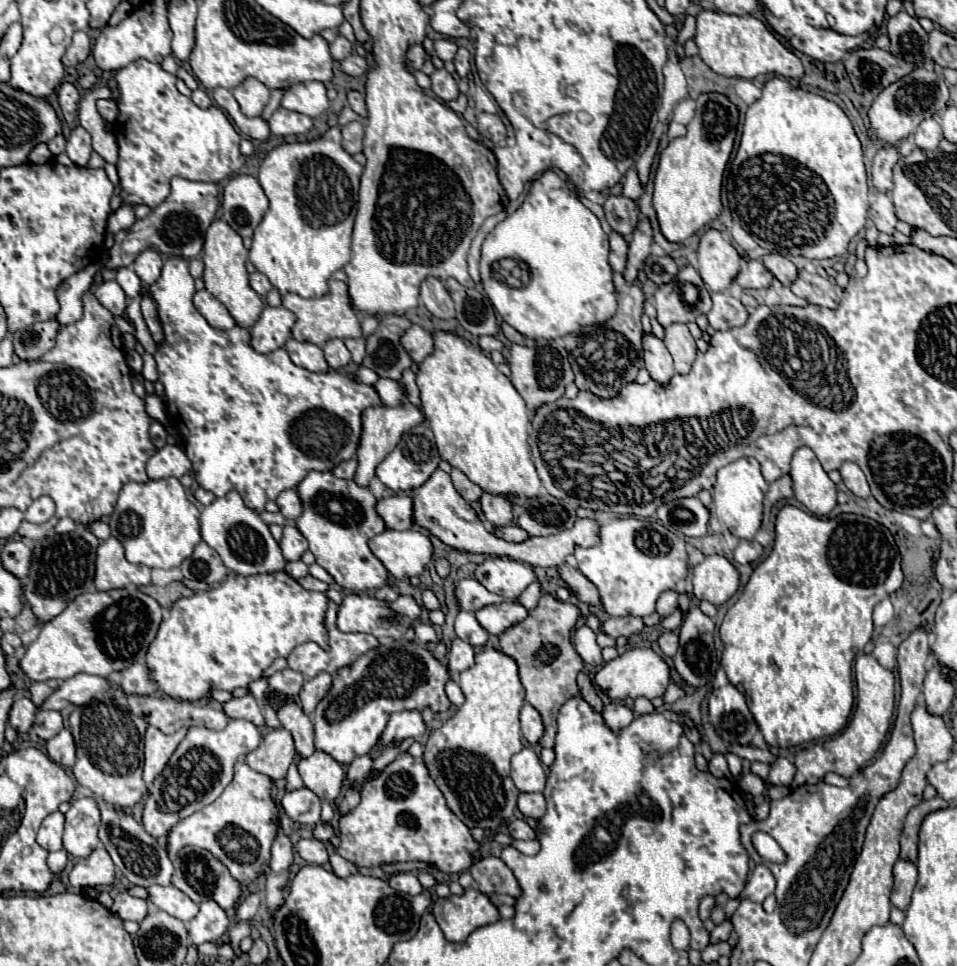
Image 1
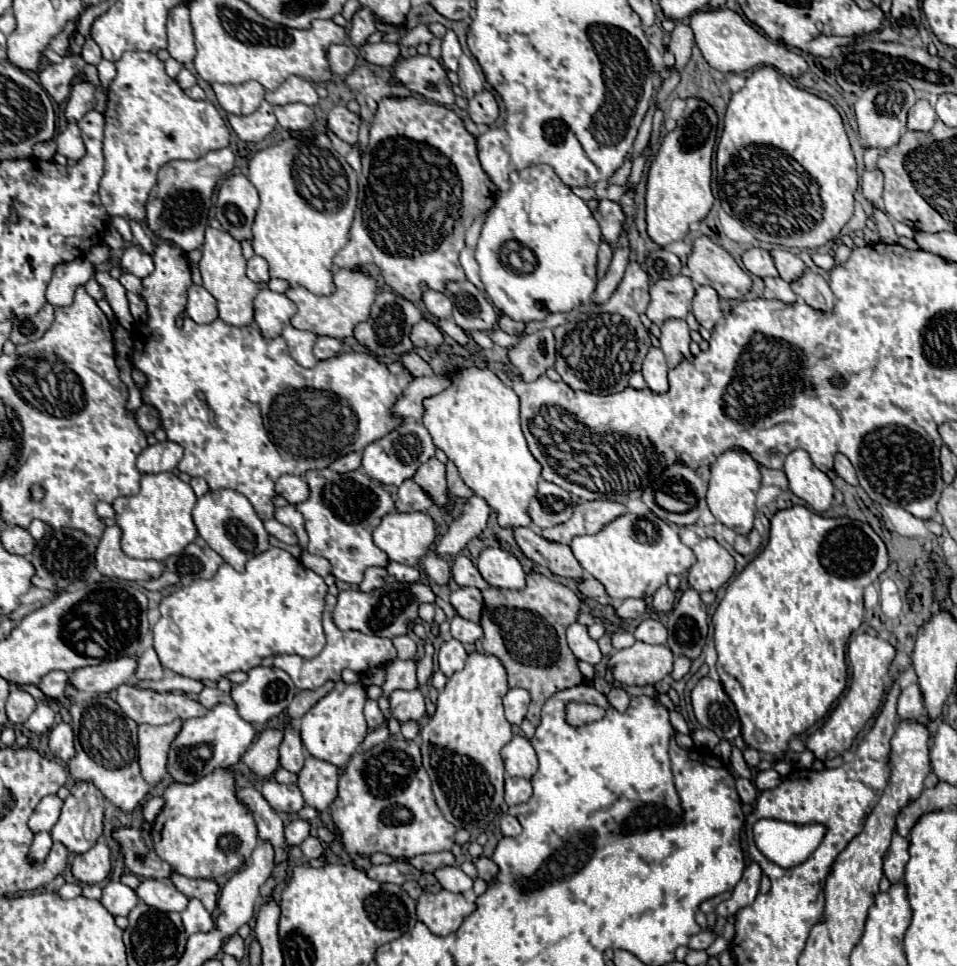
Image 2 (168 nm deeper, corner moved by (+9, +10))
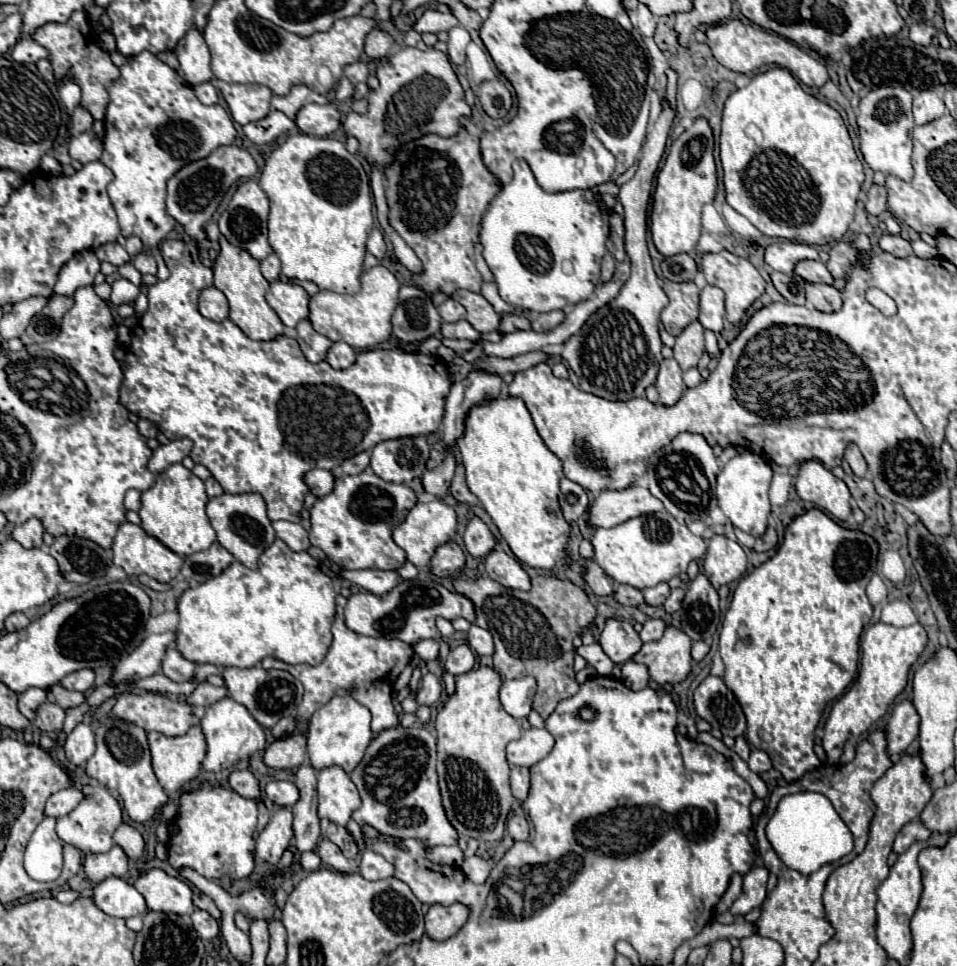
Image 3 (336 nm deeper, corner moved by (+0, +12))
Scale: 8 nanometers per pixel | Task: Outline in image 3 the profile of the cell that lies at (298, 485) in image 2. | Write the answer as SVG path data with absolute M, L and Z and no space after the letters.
M310 470L310 474L306 474L306 484L314 496L326 496L334 490L334 474L330 470Z

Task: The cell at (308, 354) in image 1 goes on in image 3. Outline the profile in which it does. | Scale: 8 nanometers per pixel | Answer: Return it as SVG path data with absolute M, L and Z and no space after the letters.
M310 320L298 322L296 330L298 330L298 344L300 344L304 356L306 356L310 362L322 362L322 360L326 358L328 348L332 346L332 342L330 342L326 336L318 334L318 332L312 328Z

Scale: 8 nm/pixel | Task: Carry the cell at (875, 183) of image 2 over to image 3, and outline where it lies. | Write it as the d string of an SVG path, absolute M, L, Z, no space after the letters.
M872 186L864 206L866 206L866 212L870 216L880 216L886 210L886 190L884 190L884 186Z

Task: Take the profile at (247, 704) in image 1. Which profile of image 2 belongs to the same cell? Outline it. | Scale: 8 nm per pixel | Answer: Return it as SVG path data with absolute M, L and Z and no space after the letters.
M203 688L203 692L199 694L199 702L201 702L205 708L213 708L213 706L217 706L217 704L231 704L231 706L235 706L231 694L221 692L219 688Z

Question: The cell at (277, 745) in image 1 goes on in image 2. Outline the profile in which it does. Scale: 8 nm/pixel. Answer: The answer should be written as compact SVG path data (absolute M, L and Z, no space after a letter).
M265 728L243 754L243 762L259 776L269 776L279 768L279 742L283 732Z

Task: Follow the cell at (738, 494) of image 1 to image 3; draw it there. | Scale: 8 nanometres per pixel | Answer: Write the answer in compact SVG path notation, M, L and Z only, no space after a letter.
M740 452L734 456L718 474L718 504L720 510L730 518L730 522L748 532L752 536L762 536L768 528L768 514L770 514L770 500L768 500L768 486L772 480L772 467L768 460L752 452Z

